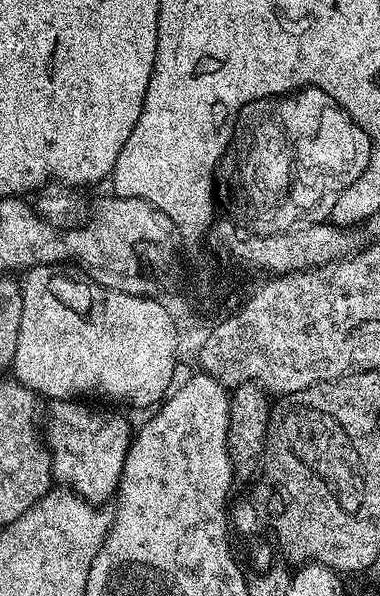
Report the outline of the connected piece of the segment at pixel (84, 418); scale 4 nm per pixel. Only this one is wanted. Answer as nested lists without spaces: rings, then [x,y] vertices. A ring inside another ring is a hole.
[[[56,400],[46,410],[46,445],[52,456],[52,475],[61,487],[73,490],[81,498],[93,504],[101,504],[120,489],[120,479],[124,477],[124,465],[134,441],[134,426],[120,414],[108,410],[95,410],[95,405],[80,400]]]

